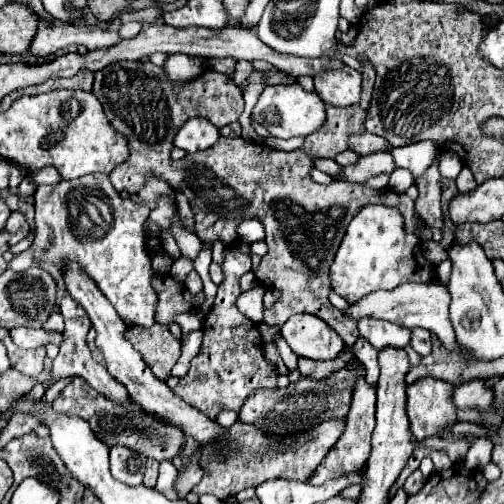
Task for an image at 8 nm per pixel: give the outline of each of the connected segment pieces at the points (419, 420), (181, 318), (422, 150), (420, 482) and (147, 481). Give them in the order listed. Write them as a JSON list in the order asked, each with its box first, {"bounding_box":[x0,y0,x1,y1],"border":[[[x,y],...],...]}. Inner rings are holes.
[{"bounding_box":[406,378,458,442],"border":[[[420,378],[408,386],[406,408],[408,408],[408,418],[410,418],[410,432],[414,434],[418,442],[426,440],[428,436],[448,436],[450,434],[448,428],[458,422],[456,408],[452,408],[452,402],[448,402],[450,394],[452,394],[452,386],[436,378]]]},{"bounding_box":[174,312,204,336],"border":[[[192,312],[178,314],[174,320],[180,324],[180,328],[182,328],[182,334],[184,334],[184,336],[188,336],[188,334],[190,334],[190,332],[194,332],[194,330],[200,330],[200,326],[204,324],[204,316],[194,316]]]},{"bounding_box":[392,142,440,182],"border":[[[414,142],[402,148],[394,148],[392,156],[396,166],[400,168],[408,168],[414,176],[414,182],[432,166],[436,154],[438,154],[440,146],[436,146],[436,142]]]},{"bounding_box":[404,469,427,495],"border":[[[417,469],[412,473],[412,475],[410,475],[406,479],[404,483],[405,492],[408,495],[418,493],[421,490],[422,486],[425,484],[426,480],[427,479],[424,477],[422,472],[419,469]]]},{"bounding_box":[144,460,158,486],"border":[[[148,460],[146,464],[146,476],[144,476],[144,486],[154,486],[156,484],[156,478],[158,478],[158,462],[156,460]]]}]

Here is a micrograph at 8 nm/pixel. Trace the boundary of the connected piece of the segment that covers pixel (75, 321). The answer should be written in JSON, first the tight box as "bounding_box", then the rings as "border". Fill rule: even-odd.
{"bounding_box":[52,294,130,406],"border":[[[66,294],[62,300],[60,300],[60,314],[64,316],[66,320],[66,330],[64,330],[64,344],[60,346],[60,354],[56,356],[54,360],[54,368],[52,368],[52,378],[54,380],[60,380],[60,378],[68,378],[68,376],[80,376],[84,378],[92,388],[100,390],[100,394],[104,394],[106,398],[112,398],[112,402],[120,404],[120,406],[130,406],[130,394],[128,390],[124,390],[124,386],[120,386],[120,382],[116,382],[116,378],[112,378],[108,374],[108,370],[104,366],[98,366],[98,362],[92,358],[88,346],[86,346],[86,334],[90,330],[90,320],[88,316],[84,314],[84,310]]]}

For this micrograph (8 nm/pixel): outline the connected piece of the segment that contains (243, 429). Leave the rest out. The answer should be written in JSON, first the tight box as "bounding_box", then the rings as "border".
{"bounding_box":[192,420,344,500],"border":[[[330,420],[314,426],[312,430],[288,438],[266,438],[250,424],[236,422],[228,430],[228,444],[208,444],[202,450],[202,466],[204,466],[204,478],[200,484],[192,488],[192,492],[200,494],[214,494],[216,498],[224,500],[240,492],[248,486],[258,486],[260,482],[274,480],[274,478],[286,478],[286,480],[300,480],[308,482],[316,466],[324,460],[328,450],[336,444],[344,430],[344,420]]]}

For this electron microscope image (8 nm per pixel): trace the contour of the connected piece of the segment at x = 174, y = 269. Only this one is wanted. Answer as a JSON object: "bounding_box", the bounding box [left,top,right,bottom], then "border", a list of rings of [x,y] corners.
{"bounding_box":[169,258,193,283],"border":[[[180,258],[173,262],[169,275],[176,281],[183,283],[187,275],[193,270],[193,261],[186,258]]]}

